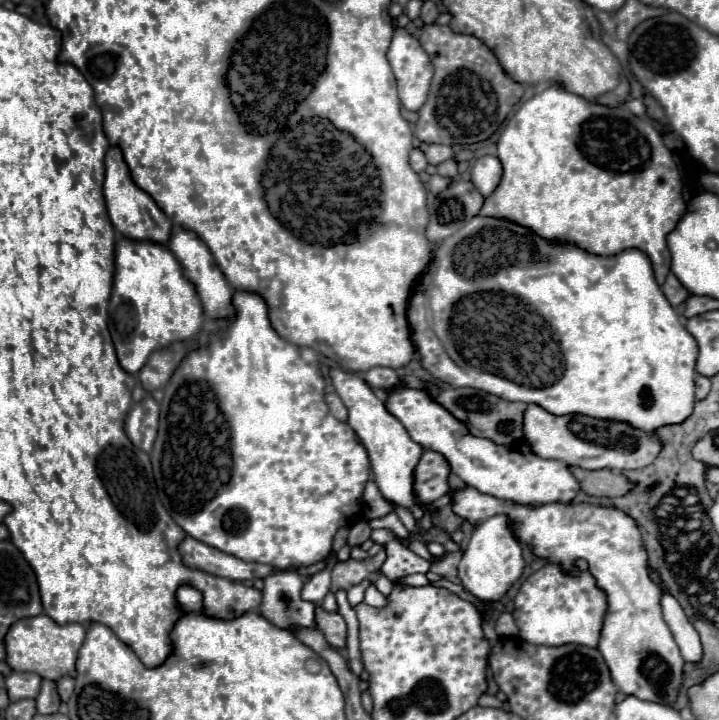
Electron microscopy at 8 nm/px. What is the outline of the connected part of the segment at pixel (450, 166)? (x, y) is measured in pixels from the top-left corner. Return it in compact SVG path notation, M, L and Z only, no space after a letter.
M448 159L448 161L440 163L440 165L438 165L438 175L442 175L442 177L450 177L450 179L456 179L456 177L458 177L456 161L454 161L454 159Z

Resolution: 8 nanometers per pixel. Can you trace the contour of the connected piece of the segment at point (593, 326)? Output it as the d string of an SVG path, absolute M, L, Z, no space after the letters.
M480 215L468 221L468 225L456 231L452 237L446 237L442 243L430 244L432 247L431 261L413 288L410 305L408 305L408 323L412 331L412 343L416 351L420 353L420 365L428 373L432 373L436 379L446 381L456 387L484 389L486 393L504 397L506 401L536 403L552 415L584 413L588 417L600 417L604 421L628 421L628 425L636 425L636 429L644 429L646 433L660 429L664 425L680 425L692 415L698 345L696 345L696 339L682 325L682 319L678 317L678 313L672 309L672 305L662 295L654 279L652 265L642 251L626 249L612 257L598 257L598 255L586 253L584 249L576 245L558 245L558 243L552 245L544 241L542 237L538 237L534 231L514 225L510 221L480 217Z

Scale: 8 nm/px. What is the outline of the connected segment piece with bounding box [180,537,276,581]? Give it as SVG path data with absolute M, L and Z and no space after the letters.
M186 537L182 541L180 553L182 553L182 559L188 567L194 567L194 569L218 575L218 577L234 579L234 581L264 579L264 577L276 573L276 569L272 565L240 561L238 557L232 557L224 551L218 551L210 545L204 545L202 541L196 541L192 537Z

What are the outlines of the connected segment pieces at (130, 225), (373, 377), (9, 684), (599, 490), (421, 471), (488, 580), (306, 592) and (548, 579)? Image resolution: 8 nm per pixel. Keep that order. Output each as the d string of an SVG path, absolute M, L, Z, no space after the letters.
M110 147L110 151L106 153L104 199L108 217L122 237L136 237L136 241L156 241L158 245L168 245L168 237L172 235L172 221L158 209L158 205L148 193L134 185L118 147Z
M372 367L370 371L364 373L364 381L370 387L378 387L384 391L392 391L398 387L398 375L390 367Z
M12 673L6 677L6 689L12 703L20 699L34 699L40 693L42 677L36 673Z
M570 467L570 473L578 479L580 489L594 497L620 497L630 489L628 479L620 471L612 469L586 471L580 467Z
M426 449L414 471L414 493L424 503L432 503L450 491L448 461L442 453Z
M496 515L476 525L468 541L468 547L464 551L464 557L458 565L458 577L462 585L478 599L498 601L510 589L510 585L522 575L522 569L524 569L522 545L520 541L516 541L516 533L512 533L512 525L508 517Z
M330 565L322 571L322 573L316 573L312 575L306 583L304 583L304 589L302 589L302 599L306 601L312 601L312 603L322 603L324 595L330 591Z
M574 561L574 565L580 569L576 577L564 573L560 565L546 563L522 583L514 599L512 615L524 641L552 647L568 643L588 645L590 649L598 647L600 625L604 625L604 609L608 609L608 601L604 601L604 593L596 589L596 581L592 581L592 573L584 569L584 561Z

